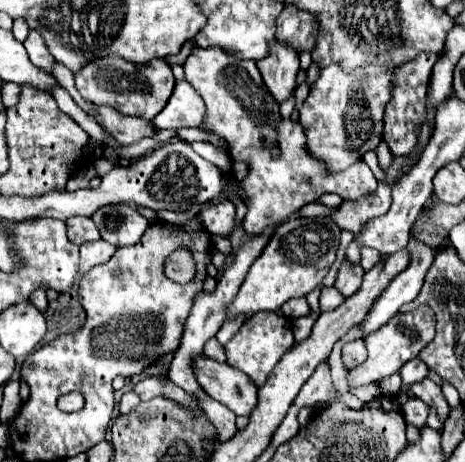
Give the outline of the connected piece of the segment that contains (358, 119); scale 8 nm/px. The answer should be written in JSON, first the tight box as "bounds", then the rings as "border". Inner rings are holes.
{"bounds":[299,63,397,171],"border":[[[337,63],[321,69],[319,79],[313,83],[299,109],[299,121],[307,131],[309,153],[325,161],[331,171],[343,171],[359,161],[369,149],[375,149],[383,139],[385,105],[391,99],[395,71],[397,67],[393,65],[365,65],[357,67],[353,73],[345,73]]]}

